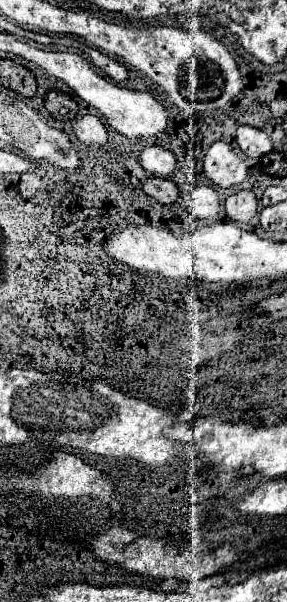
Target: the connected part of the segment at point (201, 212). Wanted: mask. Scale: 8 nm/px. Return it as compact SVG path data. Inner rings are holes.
M199 185L189 193L181 193L179 203L185 209L189 209L197 219L215 219L221 209L217 191L213 187L205 187L205 185Z

